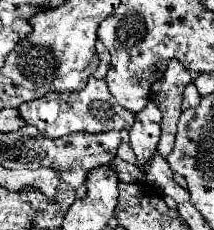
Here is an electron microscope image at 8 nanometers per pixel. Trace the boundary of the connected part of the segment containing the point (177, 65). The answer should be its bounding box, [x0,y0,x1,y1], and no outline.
[150,59,192,157]

